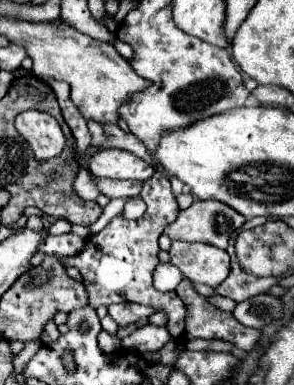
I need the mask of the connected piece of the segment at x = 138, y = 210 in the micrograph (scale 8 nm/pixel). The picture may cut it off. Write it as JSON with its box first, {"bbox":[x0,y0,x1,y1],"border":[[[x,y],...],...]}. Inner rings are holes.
{"bbox":[124,197,146,219],"border":[[[132,197],[124,205],[124,217],[126,219],[138,219],[144,215],[144,211],[146,211],[146,203],[140,197]]]}

